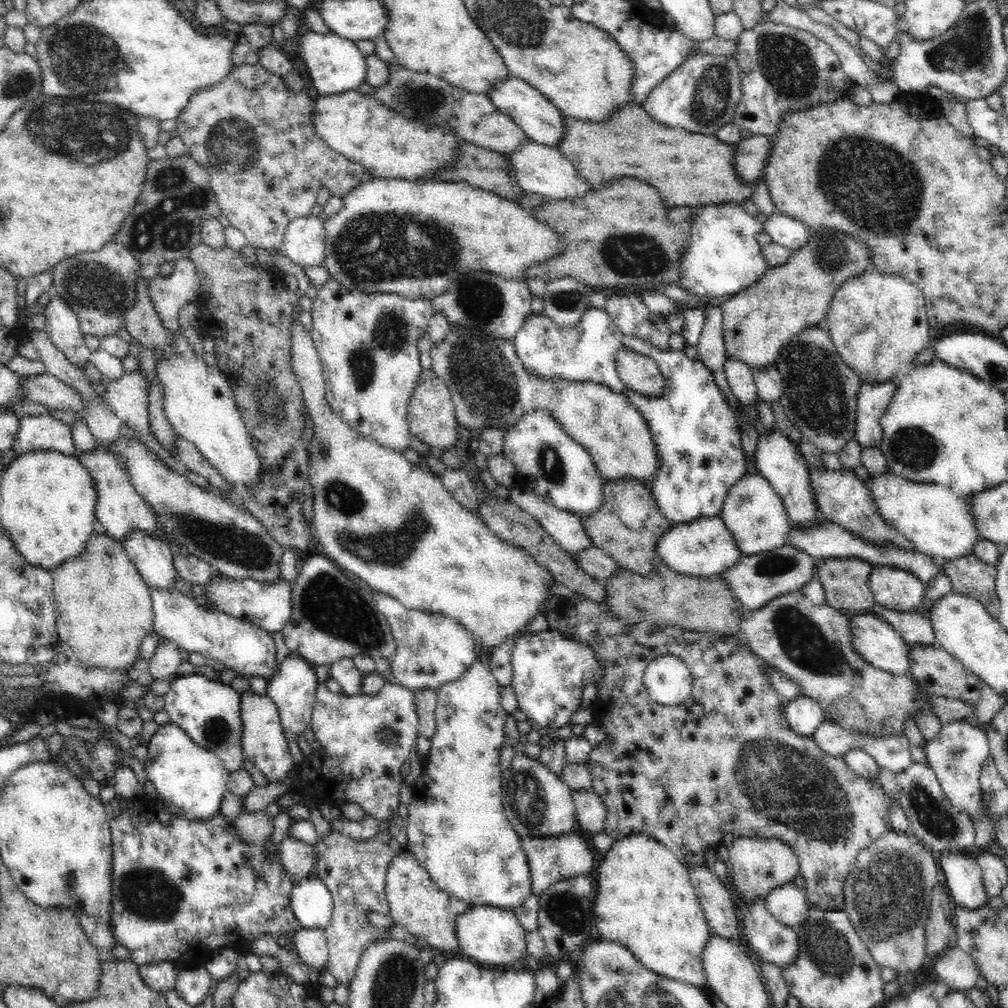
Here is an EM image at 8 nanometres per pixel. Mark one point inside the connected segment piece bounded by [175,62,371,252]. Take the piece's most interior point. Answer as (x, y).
(257, 139)

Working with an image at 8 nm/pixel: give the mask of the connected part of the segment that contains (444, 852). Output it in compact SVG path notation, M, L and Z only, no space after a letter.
M484 660L474 661L470 668L458 679L451 683L443 684L442 687L436 691L436 732L429 739L431 740L431 749L426 755L424 762L417 766L415 774L411 781L414 785L413 797L409 804L409 812L406 818L407 823L407 845L406 850L412 854L416 862L424 867L431 876L433 883L442 890L446 891L452 898L464 901L475 907L500 907L503 909L512 910L517 908L530 896L531 892L531 871L528 864L527 853L523 851L523 838L515 831L510 821L507 819L505 808L503 805L502 794L502 773L500 769L500 750L504 746L504 727L507 717L507 712L501 705L500 700L500 685L496 677L492 674L490 667Z

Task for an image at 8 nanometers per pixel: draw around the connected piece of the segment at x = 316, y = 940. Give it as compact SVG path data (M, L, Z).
M300 928L296 932L294 951L304 964L318 972L323 971L329 958L325 929Z

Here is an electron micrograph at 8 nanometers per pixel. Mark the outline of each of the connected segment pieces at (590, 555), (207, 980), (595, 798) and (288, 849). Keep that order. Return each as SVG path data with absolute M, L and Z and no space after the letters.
M587 548L582 554L573 555L576 564L596 581L610 580L623 569L618 566L601 548Z
M203 965L198 969L178 971L173 990L187 1004L198 1007L210 992L213 978Z
M577 790L571 794L575 804L577 827L589 835L604 831L607 820L607 805L600 795L591 790Z
M286 834L280 841L283 867L294 877L305 879L313 875L316 860L315 845L306 844Z

